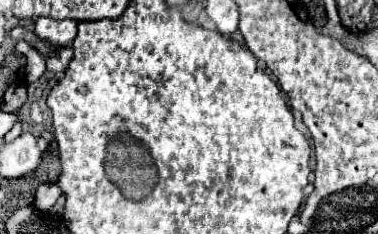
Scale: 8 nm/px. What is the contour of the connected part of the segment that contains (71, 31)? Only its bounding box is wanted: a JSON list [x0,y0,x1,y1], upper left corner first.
[36,17,78,47]

